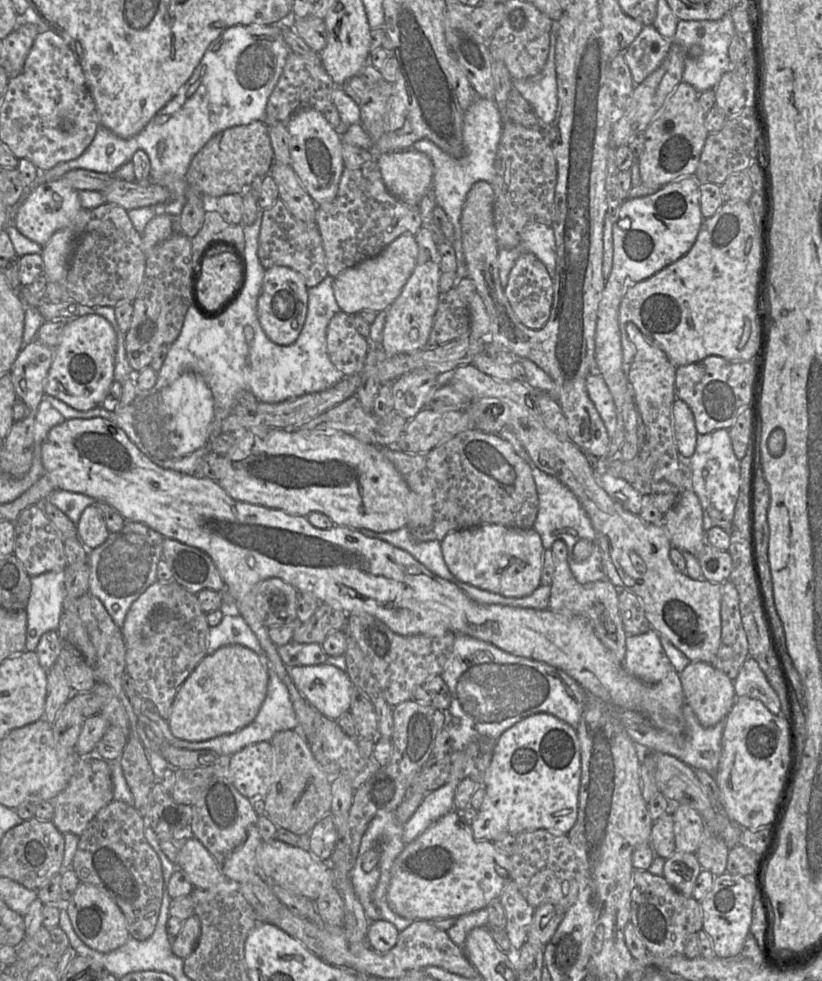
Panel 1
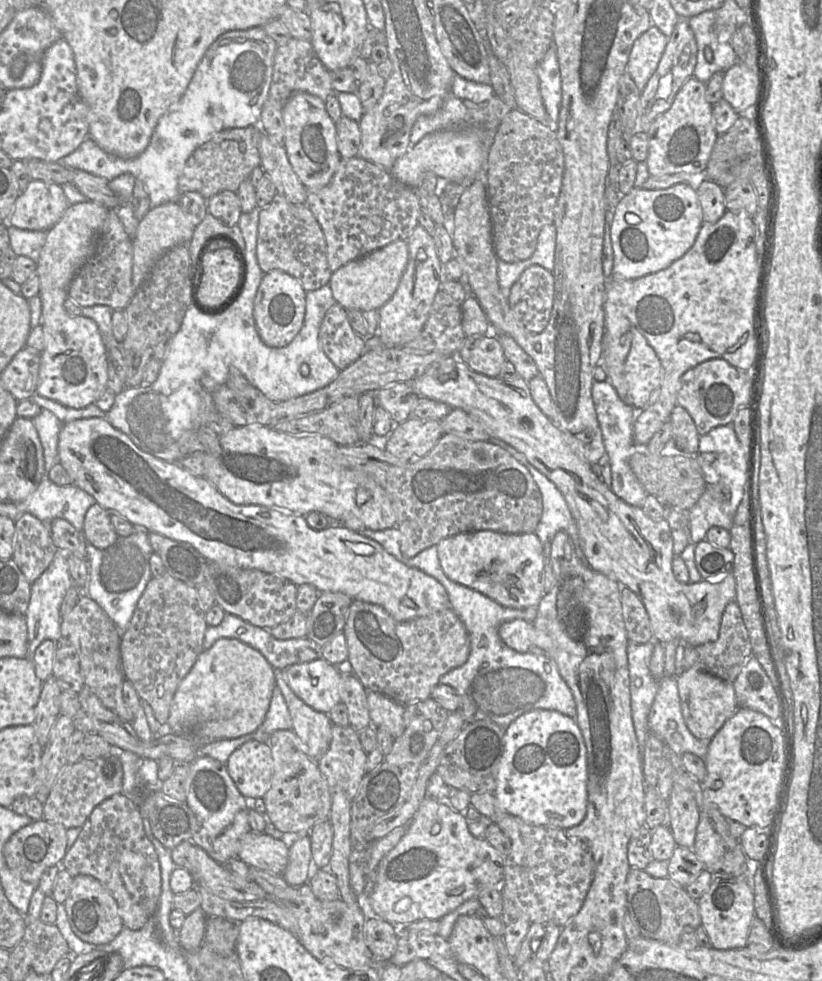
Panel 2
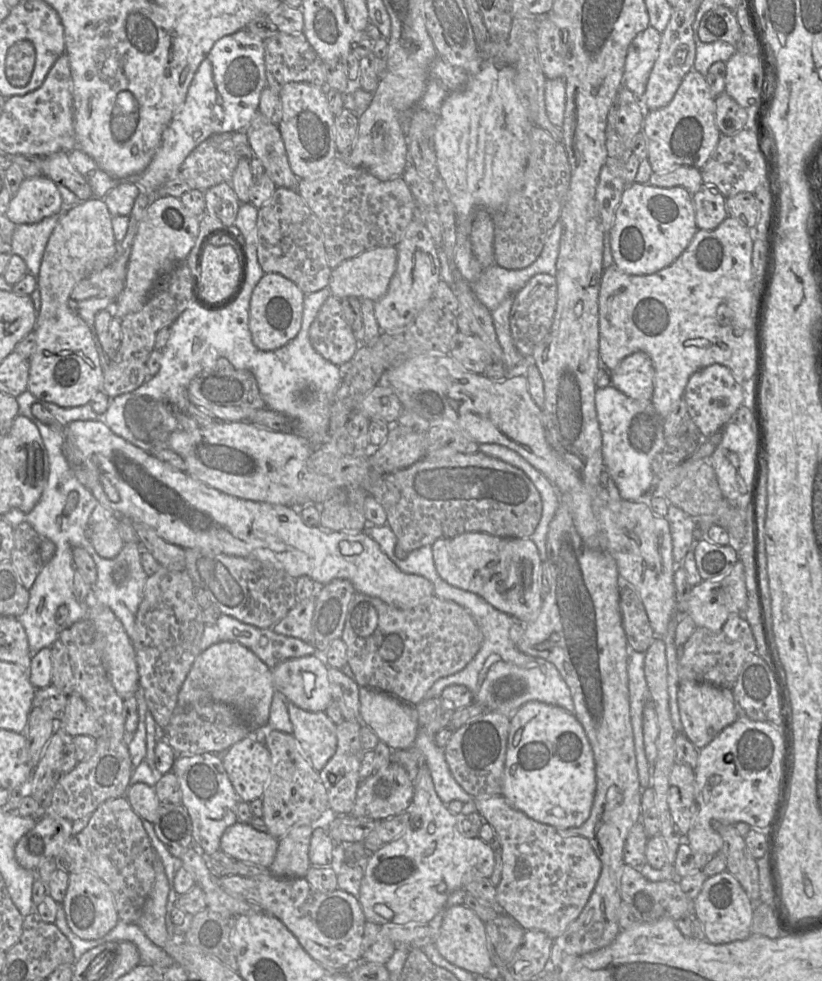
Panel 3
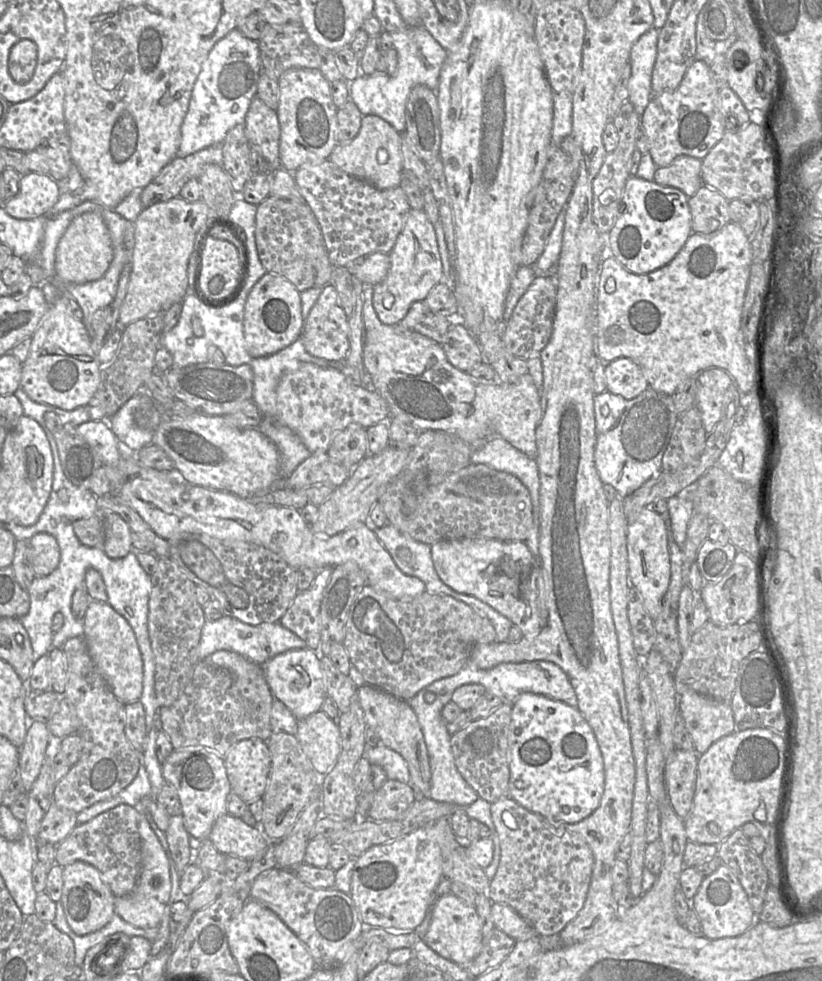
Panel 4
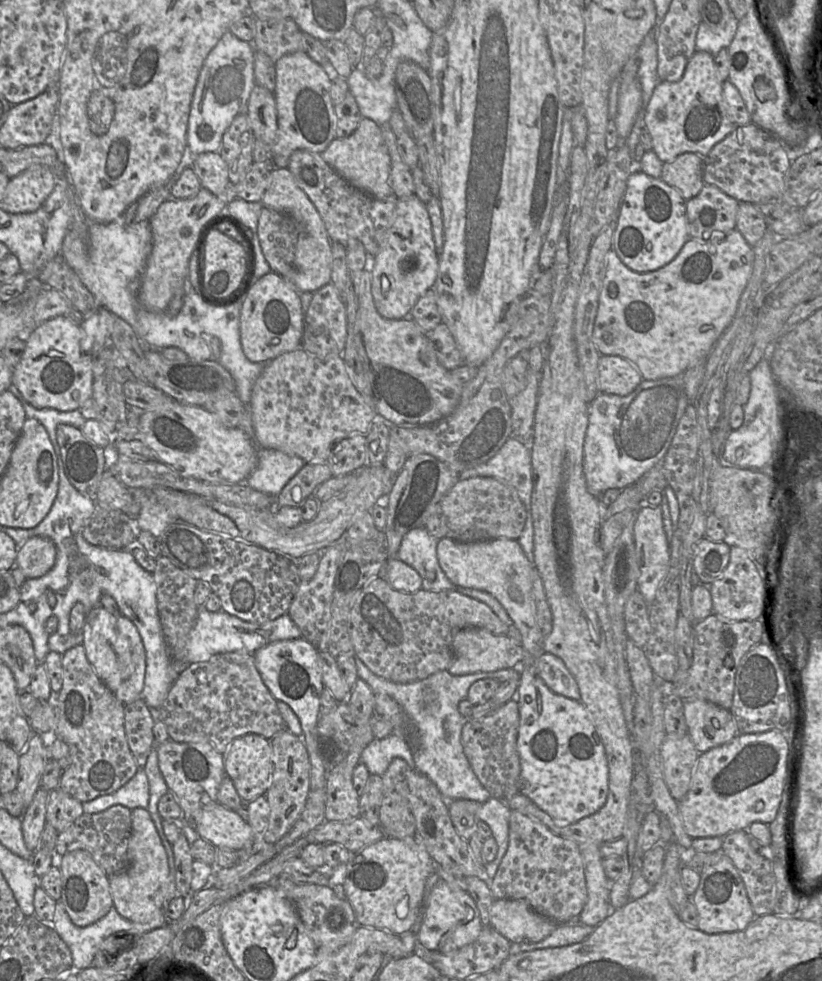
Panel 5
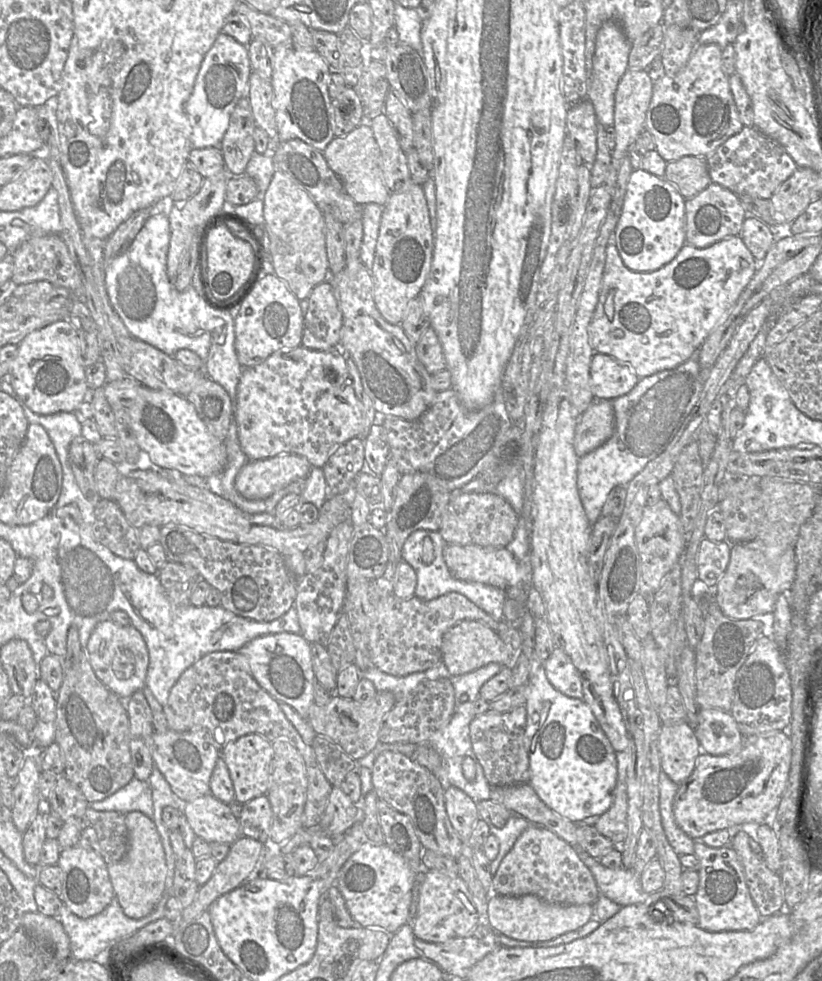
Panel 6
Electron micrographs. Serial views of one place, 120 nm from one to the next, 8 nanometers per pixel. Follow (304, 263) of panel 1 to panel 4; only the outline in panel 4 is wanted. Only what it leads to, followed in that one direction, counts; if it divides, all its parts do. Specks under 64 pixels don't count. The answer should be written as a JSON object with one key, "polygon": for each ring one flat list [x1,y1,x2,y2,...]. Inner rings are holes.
{"polygon":[[269,195,258,206,255,241,261,264,268,273,281,275,301,292,314,287,315,261,326,254,320,227,304,199,290,201]]}

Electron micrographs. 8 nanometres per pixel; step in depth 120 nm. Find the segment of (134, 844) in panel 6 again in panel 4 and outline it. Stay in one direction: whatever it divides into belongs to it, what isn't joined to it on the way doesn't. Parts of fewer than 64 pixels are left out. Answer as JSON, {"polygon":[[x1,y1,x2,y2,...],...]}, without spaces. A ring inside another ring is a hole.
{"polygon":[[139,812,139,833,142,848,142,870,134,890,126,896,115,897,115,913,134,927,152,929,159,927,165,907,169,901,172,883,166,853,152,830,144,812]]}

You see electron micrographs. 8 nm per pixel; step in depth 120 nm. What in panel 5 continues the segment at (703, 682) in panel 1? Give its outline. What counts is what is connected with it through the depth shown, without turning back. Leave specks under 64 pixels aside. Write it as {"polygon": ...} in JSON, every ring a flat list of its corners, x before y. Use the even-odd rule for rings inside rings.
{"polygon":[[705,700,684,701,684,716,688,735,699,753,728,743,740,734,730,709]]}

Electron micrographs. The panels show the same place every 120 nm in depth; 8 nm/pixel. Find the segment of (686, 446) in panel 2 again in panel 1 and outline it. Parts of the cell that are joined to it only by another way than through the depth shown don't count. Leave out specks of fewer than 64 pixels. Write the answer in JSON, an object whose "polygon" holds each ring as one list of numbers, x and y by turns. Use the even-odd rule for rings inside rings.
{"polygon":[[676,399,673,404,673,429,680,455,684,459,691,458,696,449,698,433,694,415,681,399]]}

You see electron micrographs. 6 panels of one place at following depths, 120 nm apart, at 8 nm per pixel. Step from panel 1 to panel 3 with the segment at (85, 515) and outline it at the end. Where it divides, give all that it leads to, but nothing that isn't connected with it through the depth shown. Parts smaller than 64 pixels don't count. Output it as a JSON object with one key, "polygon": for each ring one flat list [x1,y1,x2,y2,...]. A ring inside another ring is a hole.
{"polygon":[[100,503,89,517,89,540,104,559,115,558,121,551,124,541,119,533,120,517]]}

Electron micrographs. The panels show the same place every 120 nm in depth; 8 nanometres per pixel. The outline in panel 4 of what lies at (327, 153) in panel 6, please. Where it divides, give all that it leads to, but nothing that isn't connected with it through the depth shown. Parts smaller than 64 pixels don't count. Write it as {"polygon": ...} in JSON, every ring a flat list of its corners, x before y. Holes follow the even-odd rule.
{"polygon":[[362,115,358,134,349,142,332,150,329,160,346,174,364,180,374,187,385,190,400,185,402,178,401,143,403,134,377,115]]}

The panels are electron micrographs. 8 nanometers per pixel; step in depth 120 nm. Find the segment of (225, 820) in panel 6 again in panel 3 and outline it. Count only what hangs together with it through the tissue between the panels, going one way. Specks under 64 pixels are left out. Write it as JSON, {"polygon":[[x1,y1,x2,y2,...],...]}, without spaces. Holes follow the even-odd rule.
{"polygon":[[237,821,223,833,220,849,236,861,269,868,277,852,278,840,250,824]]}

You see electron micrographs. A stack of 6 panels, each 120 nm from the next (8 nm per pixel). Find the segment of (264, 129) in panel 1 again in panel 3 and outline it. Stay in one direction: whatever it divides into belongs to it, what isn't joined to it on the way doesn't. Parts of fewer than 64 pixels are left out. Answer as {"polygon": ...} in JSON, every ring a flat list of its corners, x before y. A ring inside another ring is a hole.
{"polygon":[[233,131,228,133,215,134,205,141,200,143,183,161,180,167,170,175,167,180,160,185,154,193,149,193,154,197,164,197,164,196,173,196,180,198,180,196,190,190,198,189,201,191,206,191,210,187,213,187,222,182,230,182,232,179,234,170,241,158,248,158,254,156,252,149,249,145,249,141,245,131]]}

